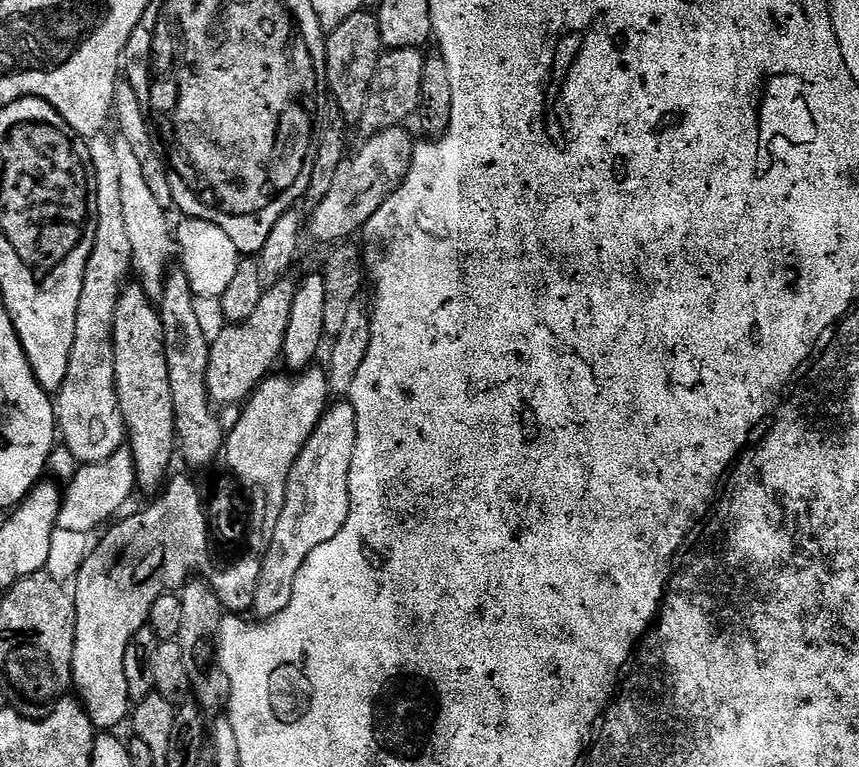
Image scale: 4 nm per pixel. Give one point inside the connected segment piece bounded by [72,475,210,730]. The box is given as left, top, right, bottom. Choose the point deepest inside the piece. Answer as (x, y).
(150, 554)

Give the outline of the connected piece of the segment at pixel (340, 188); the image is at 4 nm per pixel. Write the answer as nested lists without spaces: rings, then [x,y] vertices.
[[[407,127],[387,128],[374,136],[369,136],[356,153],[349,155],[338,166],[334,174],[333,185],[326,198],[322,199],[316,209],[310,212],[312,221],[307,221],[306,228],[312,231],[316,240],[327,246],[347,241],[359,233],[364,224],[374,216],[378,206],[400,185],[412,161],[414,139],[407,132]]]

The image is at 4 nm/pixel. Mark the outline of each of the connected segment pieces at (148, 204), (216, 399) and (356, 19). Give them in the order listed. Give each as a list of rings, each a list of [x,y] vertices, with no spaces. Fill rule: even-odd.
[[[117,139],[114,143],[114,154],[120,175],[122,219],[126,224],[126,238],[130,240],[132,272],[141,276],[139,279],[149,298],[159,298],[164,292],[164,277],[173,263],[171,260],[174,260],[178,252],[174,228],[171,223],[168,225],[169,213],[162,206],[158,206],[150,186],[146,186],[142,178],[142,166],[138,166],[138,157],[134,155],[134,150],[128,148],[125,140]]]
[[[281,278],[263,289],[261,301],[250,318],[240,323],[229,323],[208,349],[206,386],[208,399],[213,405],[236,404],[247,401],[260,381],[273,371],[281,359],[283,340],[290,319],[291,303],[297,289],[297,281]]]
[[[361,10],[350,14],[338,27],[327,33],[324,41],[326,54],[326,88],[336,99],[340,112],[352,122],[359,121],[362,110],[366,106],[366,98],[370,90],[370,82],[374,70],[382,55],[380,31],[375,15],[371,11]]]

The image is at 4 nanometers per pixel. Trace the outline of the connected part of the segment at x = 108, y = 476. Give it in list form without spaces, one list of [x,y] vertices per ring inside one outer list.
[[[126,446],[119,448],[102,463],[77,467],[66,486],[57,527],[91,535],[98,526],[106,521],[109,523],[118,514],[116,512],[127,502],[137,486],[133,454]]]

